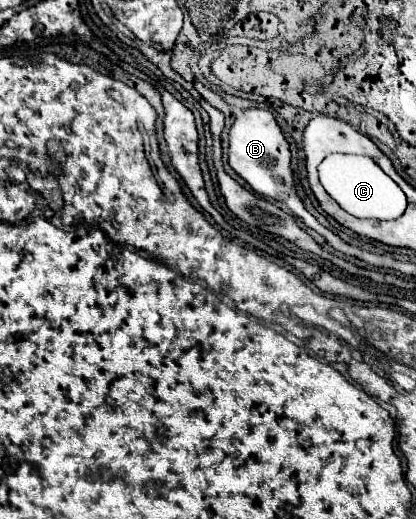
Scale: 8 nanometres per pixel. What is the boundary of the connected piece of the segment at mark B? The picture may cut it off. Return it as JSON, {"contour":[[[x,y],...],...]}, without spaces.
{"contour":[[[246,109],[242,115],[236,117],[234,125],[230,127],[230,147],[228,147],[228,163],[230,167],[262,197],[272,197],[276,201],[280,201],[282,205],[286,205],[290,209],[290,213],[294,217],[300,217],[304,221],[306,227],[314,229],[316,233],[320,233],[328,245],[332,245],[336,251],[344,253],[344,255],[352,255],[352,257],[358,257],[362,261],[366,261],[368,265],[374,265],[374,267],[382,267],[382,269],[394,269],[394,271],[400,271],[400,261],[392,259],[392,257],[384,257],[384,255],[376,255],[376,253],[368,253],[368,251],[362,251],[358,247],[352,247],[348,243],[344,243],[338,235],[334,235],[332,231],[328,231],[326,227],[322,227],[316,217],[312,217],[300,197],[296,195],[296,189],[294,189],[294,177],[292,177],[292,169],[290,169],[290,149],[288,149],[288,141],[284,139],[274,115],[266,109]]]}

